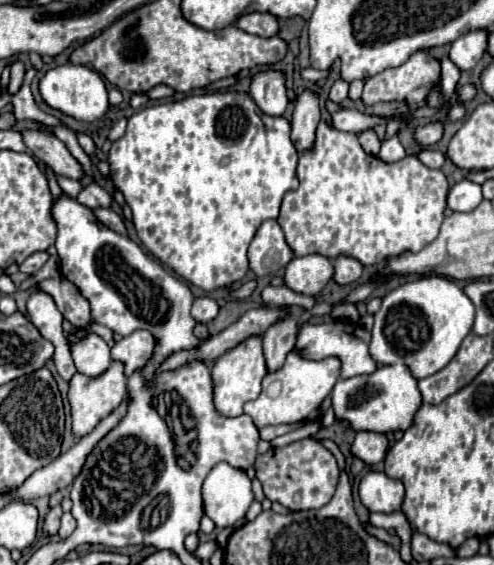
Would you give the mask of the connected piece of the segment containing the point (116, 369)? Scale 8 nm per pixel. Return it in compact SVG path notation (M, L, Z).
M112 362L106 372L102 372L98 378L86 378L84 374L74 374L70 380L70 408L72 408L72 430L76 436L84 436L94 430L94 426L108 416L124 398L126 398L126 376L122 370L122 362Z

